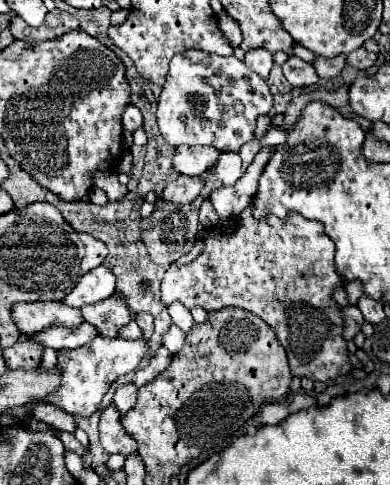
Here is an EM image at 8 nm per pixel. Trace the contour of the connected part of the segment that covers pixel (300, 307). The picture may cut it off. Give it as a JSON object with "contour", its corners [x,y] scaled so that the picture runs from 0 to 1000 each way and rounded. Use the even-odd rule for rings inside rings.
{"contour":[[[636,425],[610,445],[610,470],[585,482],[538,478],[523,487],[523,520],[482,548],[436,544],[415,581],[415,623],[436,631],[441,623],[467,623],[482,639],[513,631],[533,643],[569,639],[579,631],[605,631],[667,652],[728,713],[744,746],[749,775],[841,788],[846,779],[892,771],[903,763],[892,746],[887,705],[877,697],[877,643],[851,619],[851,602],[877,586],[856,557],[856,499],[836,487],[831,466],[810,454],[785,454],[769,441],[744,441],[728,462],[718,449],[646,449],[646,425]]]}

